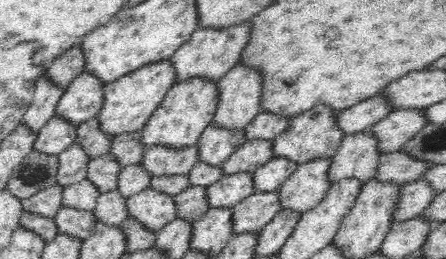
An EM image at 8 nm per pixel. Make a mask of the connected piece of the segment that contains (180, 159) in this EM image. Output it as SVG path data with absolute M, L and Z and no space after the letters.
M158 144L145 148L140 164L154 177L188 174L198 162L196 144L181 148Z

